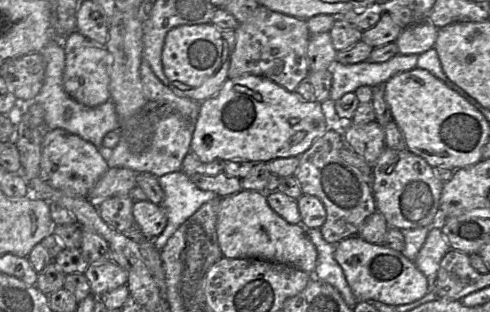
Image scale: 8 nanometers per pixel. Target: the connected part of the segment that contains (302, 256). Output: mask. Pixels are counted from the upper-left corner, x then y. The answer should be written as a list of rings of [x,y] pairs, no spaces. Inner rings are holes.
[[[241,190],[222,197],[216,222],[219,247],[226,258],[258,258],[275,263],[290,264],[302,271],[314,274],[317,250],[304,227],[290,224],[273,211],[266,193]]]

